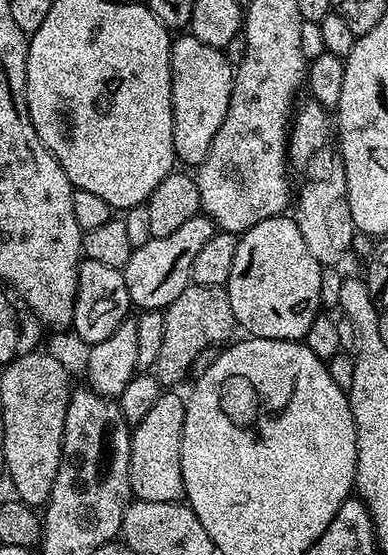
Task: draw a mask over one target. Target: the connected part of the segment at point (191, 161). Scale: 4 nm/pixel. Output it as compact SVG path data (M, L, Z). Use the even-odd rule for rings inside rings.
M188 32L182 33L182 38L174 37L171 42L171 104L173 105L173 153L176 161L181 162L190 168L196 168L201 165L203 160L207 160L207 152L211 152L211 140L215 140L215 132L219 132L219 124L223 124L223 116L227 116L227 104L231 104L231 92L233 91L233 76L235 73L234 63L229 63L229 58L225 55L224 49L212 46L211 44L203 44L203 40L199 40L195 35Z

